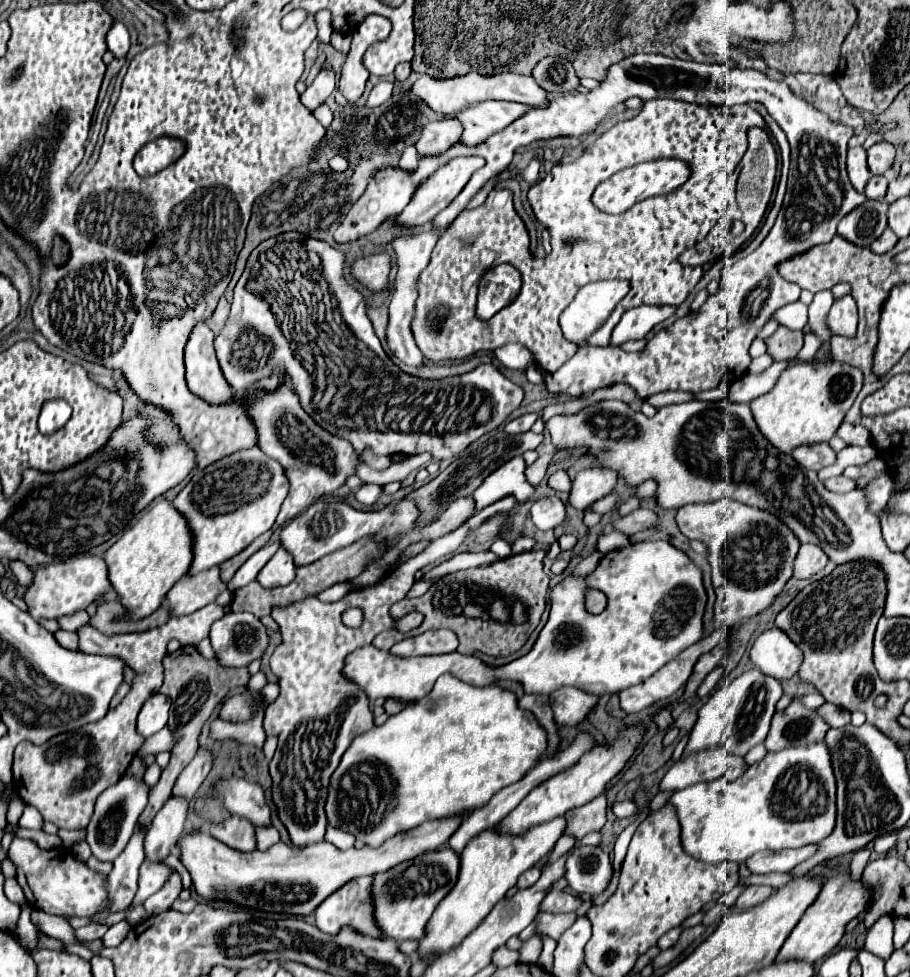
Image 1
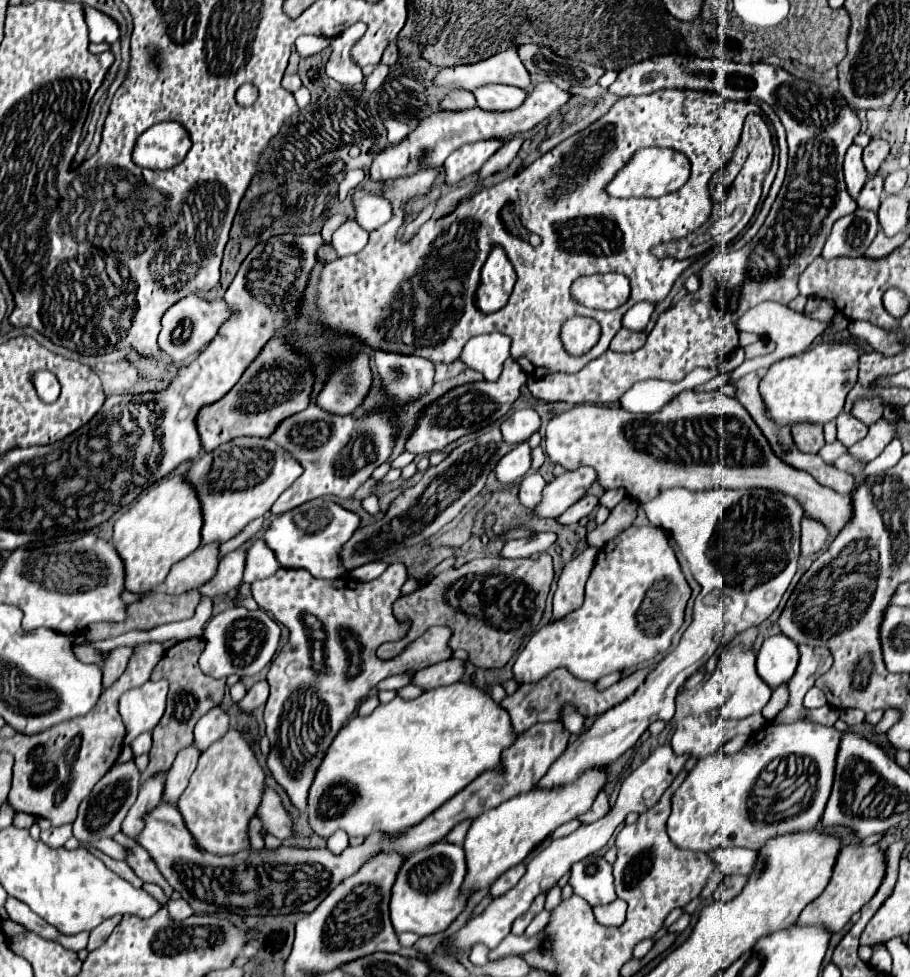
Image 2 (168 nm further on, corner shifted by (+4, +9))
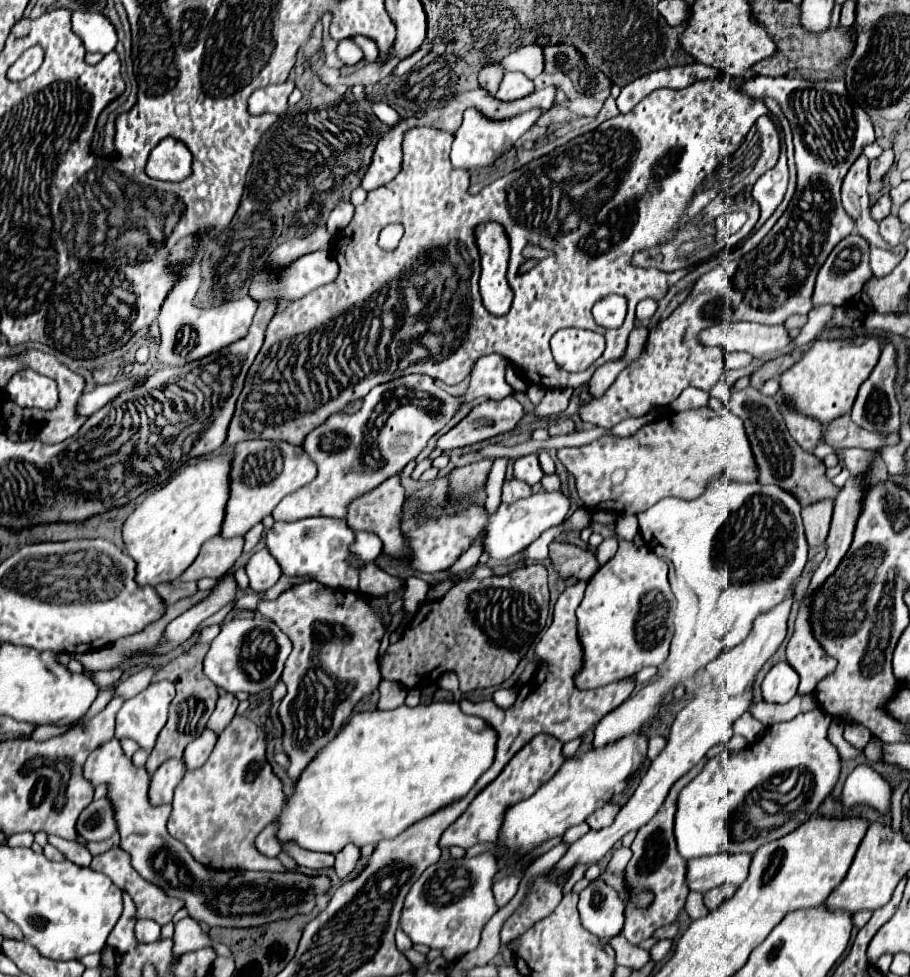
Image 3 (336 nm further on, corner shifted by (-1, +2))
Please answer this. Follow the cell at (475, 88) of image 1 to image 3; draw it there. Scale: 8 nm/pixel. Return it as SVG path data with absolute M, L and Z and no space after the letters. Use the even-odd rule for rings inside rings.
M527 45L521 47L513 53L509 53L505 59L499 61L503 71L519 71L529 79L535 79L541 71L543 71L543 55L541 55L541 47L537 45Z

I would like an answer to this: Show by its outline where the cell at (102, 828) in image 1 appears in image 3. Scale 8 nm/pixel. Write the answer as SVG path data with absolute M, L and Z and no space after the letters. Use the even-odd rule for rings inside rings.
M101 797L87 805L87 809L79 815L77 833L87 841L105 841L117 833L115 809L109 797Z

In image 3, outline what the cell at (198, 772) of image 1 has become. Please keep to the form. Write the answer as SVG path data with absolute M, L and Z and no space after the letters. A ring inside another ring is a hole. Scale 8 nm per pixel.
M229 693L221 695L219 701L217 701L217 707L213 711L213 715L207 721L207 729L211 729L213 733L219 735L231 723L231 719L235 717L237 705L239 705L239 701L235 699L235 695L229 695Z

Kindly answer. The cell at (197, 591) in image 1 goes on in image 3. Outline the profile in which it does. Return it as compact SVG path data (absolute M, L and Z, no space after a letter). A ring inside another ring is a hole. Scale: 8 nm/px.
M213 537L209 539L203 547L197 559L185 569L181 575L181 581L199 581L203 577L217 579L231 571L233 563L239 559L243 549L243 537L233 537L233 539L223 539L223 537Z

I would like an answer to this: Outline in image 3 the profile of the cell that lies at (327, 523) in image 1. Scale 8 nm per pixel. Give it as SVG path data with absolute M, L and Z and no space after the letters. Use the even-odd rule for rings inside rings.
M309 517L305 521L295 523L275 523L269 529L267 549L277 559L283 575L287 577L309 577L311 581L321 581L333 589L357 591L359 571L363 569L363 561L359 561L351 553L351 545L355 543L355 531L347 525L345 519L335 517Z

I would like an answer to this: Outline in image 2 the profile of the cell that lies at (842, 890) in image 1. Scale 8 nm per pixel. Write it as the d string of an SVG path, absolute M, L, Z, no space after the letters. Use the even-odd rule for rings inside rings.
M878 844L844 846L838 854L830 884L814 902L810 902L802 910L798 922L800 924L820 924L820 926L826 926L826 930L830 930L830 932L842 930L846 926L846 922L852 918L852 914L856 914L876 894L876 890L880 888L880 882L884 880L884 870L886 870L884 848L880 848Z

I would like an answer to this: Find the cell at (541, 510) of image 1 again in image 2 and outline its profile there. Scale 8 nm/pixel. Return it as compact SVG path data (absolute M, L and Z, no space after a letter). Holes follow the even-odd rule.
M532 472L532 474L526 474L518 486L518 498L524 506L536 506L542 498L542 490L544 490L546 482L544 478L538 474L538 472Z

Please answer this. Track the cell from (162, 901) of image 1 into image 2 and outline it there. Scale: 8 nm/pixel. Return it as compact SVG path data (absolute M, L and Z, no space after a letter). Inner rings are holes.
M140 846L134 848L126 848L126 862L128 866L134 870L134 874L142 880L142 882L152 882L156 886L160 886L166 894L166 898L172 896L172 888L170 884L164 880L164 876L158 872L156 864L152 862L152 858L148 856L148 852Z

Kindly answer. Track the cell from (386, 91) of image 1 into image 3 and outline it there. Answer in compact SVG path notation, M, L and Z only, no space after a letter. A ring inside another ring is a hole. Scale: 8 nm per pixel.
M423 47L423 49L419 49L417 53L413 53L411 57L407 57L407 59L402 60L392 71L391 75L393 76L401 76L403 74L409 73L415 65L417 65L417 61L419 59L423 59L425 55L427 55L427 51L429 51L429 47Z

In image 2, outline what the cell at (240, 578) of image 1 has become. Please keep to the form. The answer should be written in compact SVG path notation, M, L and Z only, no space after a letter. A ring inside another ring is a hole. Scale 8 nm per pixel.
M238 548L226 556L222 556L218 572L212 580L208 580L204 586L200 586L200 594L214 598L218 594L228 594L230 590L234 590L240 580L242 580L242 572L244 572L244 558L246 558L246 550Z

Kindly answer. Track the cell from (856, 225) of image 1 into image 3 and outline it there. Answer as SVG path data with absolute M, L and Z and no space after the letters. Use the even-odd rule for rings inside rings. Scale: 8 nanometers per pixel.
M851 233L847 235L843 241L839 241L839 245L831 251L831 255L827 257L827 261L823 263L819 275L817 275L817 283L815 283L815 293L813 293L813 305L825 305L825 303L833 303L833 305L843 305L847 303L851 297L855 297L865 281L871 277L871 267L869 267L869 243L859 235L859 233Z

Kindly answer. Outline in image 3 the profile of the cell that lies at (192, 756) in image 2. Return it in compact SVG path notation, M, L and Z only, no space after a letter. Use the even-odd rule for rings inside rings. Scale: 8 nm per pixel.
M205 729L195 741L191 741L187 747L185 747L185 753L183 753L183 763L185 763L185 769L189 771L195 771L199 769L201 765L205 765L209 753L213 751L215 747L215 741L217 741L217 735L209 729Z

